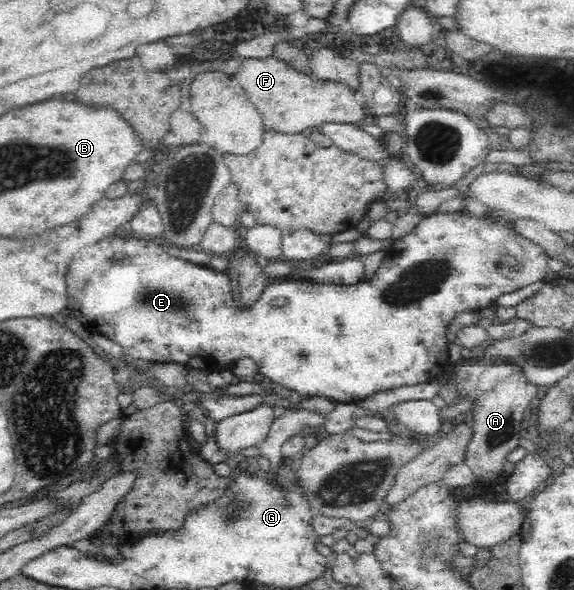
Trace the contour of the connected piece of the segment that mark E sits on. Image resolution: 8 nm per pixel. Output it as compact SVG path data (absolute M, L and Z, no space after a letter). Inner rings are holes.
M434 212L426 215L420 223L405 237L396 240L388 250L382 265L378 267L377 275L373 279L365 280L354 285L316 285L312 283L288 282L286 279L272 279L262 292L261 299L248 310L234 303L232 286L229 275L224 271L215 271L206 266L198 266L182 259L170 256L164 250L158 250L158 242L144 237L120 237L100 239L99 243L90 243L74 255L74 261L68 271L68 311L70 316L79 319L88 332L100 332L106 339L114 341L122 349L127 359L138 358L146 362L170 363L176 362L202 372L218 372L234 366L240 357L250 357L259 367L259 372L266 377L266 381L278 383L305 397L326 397L336 403L355 403L372 394L389 391L402 386L414 386L429 383L437 379L446 371L448 363L448 343L446 326L458 313L464 311L481 311L495 306L496 300L503 294L539 282L546 277L550 270L546 254L534 244L514 234L510 230L508 220L491 221L491 219L476 219L468 217L463 212ZM275 298L285 298L287 302L282 307L272 304Z

